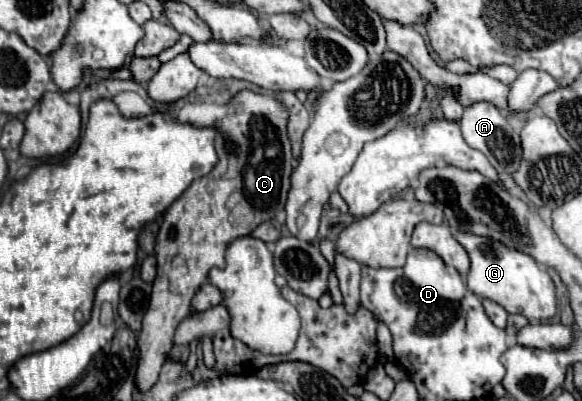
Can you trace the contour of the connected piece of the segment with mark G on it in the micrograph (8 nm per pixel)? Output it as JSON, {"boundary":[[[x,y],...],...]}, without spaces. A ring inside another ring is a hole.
{"boundary":[[[456,232],[454,238],[470,256],[472,266],[468,272],[468,290],[478,298],[494,300],[510,314],[524,314],[530,322],[546,322],[556,314],[554,282],[540,264],[532,262],[532,258],[518,250],[508,250],[504,244],[492,242],[490,238],[476,238],[474,234],[464,232]]]}

